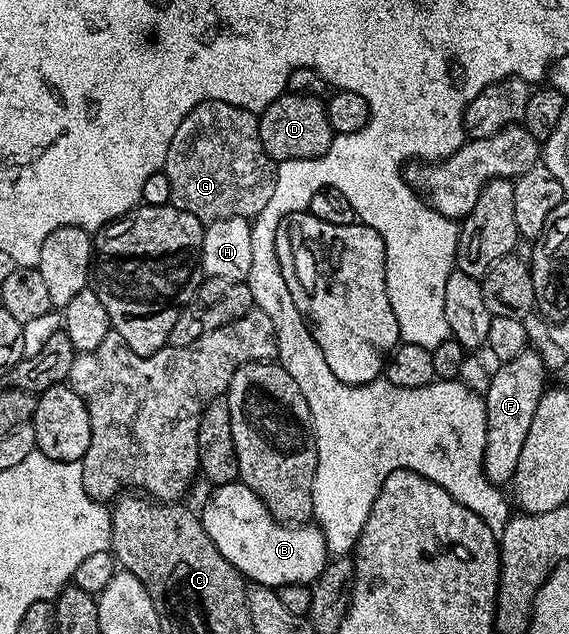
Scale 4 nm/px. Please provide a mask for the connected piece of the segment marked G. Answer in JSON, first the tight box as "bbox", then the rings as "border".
{"bbox":[163,101,276,222],"border":[[[210,101],[198,107],[194,107],[194,111],[190,111],[190,115],[186,115],[186,119],[182,119],[182,123],[178,123],[178,131],[174,131],[174,139],[170,139],[168,150],[166,151],[166,159],[164,160],[163,173],[170,183],[170,202],[176,205],[182,211],[190,211],[190,215],[194,215],[202,222],[217,221],[218,219],[230,219],[231,217],[246,217],[255,219],[262,211],[262,207],[266,207],[267,201],[270,199],[271,193],[274,192],[274,179],[276,178],[276,165],[271,157],[266,155],[266,151],[260,142],[260,123],[257,114],[251,113],[251,108],[242,105],[231,105],[225,101]]]}

